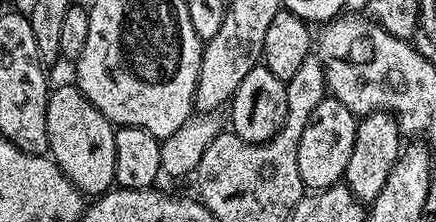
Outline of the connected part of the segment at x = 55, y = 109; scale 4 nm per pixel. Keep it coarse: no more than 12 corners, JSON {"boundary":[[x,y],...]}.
{"boundary":[[75,83],[46,106],[51,159],[85,197],[116,184],[116,128]]}

